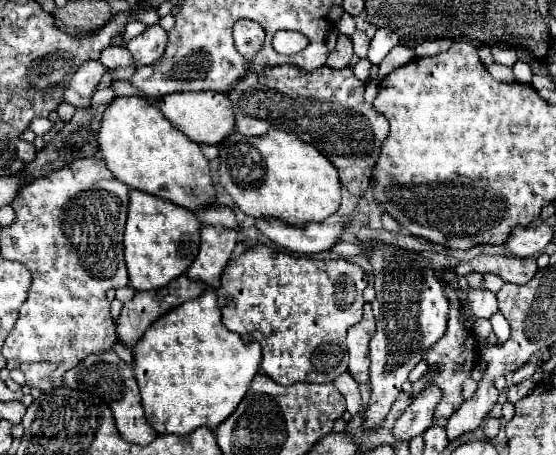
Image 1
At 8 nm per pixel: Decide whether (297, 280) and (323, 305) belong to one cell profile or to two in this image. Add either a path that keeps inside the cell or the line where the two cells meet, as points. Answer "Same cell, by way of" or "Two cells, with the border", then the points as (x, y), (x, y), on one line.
Same cell, by way of (310, 290)

